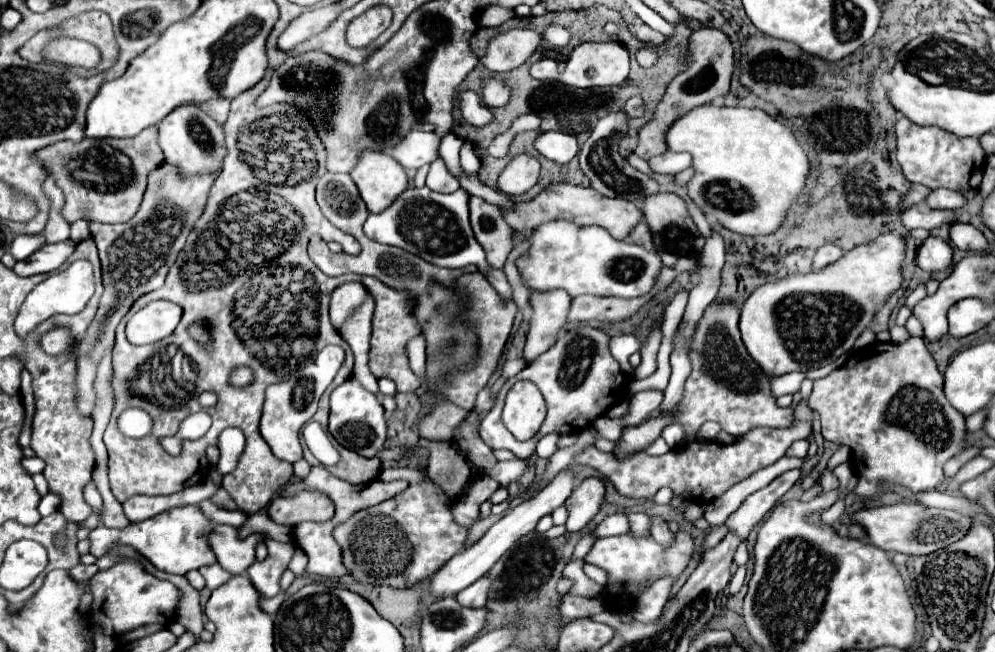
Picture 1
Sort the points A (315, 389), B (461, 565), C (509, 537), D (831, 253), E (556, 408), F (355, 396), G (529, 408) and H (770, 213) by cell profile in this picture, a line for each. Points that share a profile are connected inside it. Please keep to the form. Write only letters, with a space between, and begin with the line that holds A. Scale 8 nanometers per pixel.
A
B C
D
E
F
G
H

